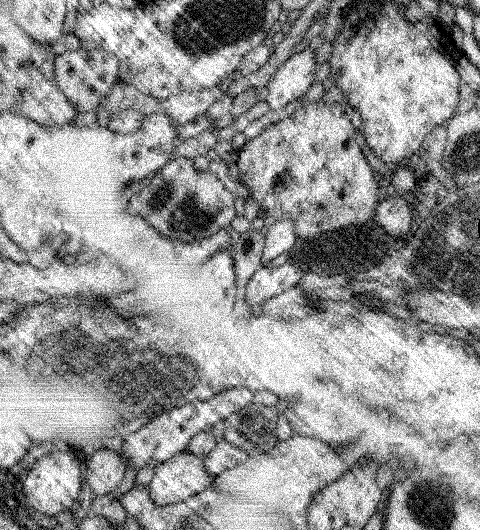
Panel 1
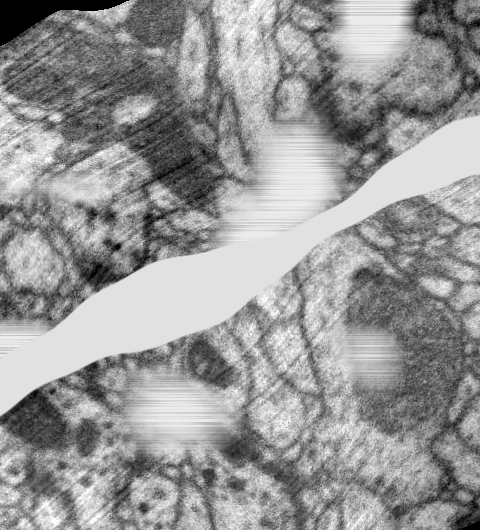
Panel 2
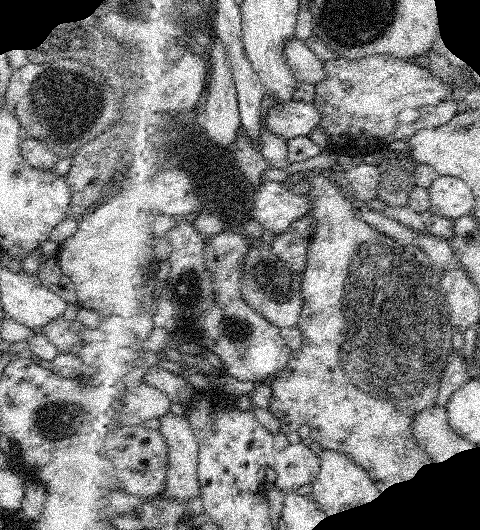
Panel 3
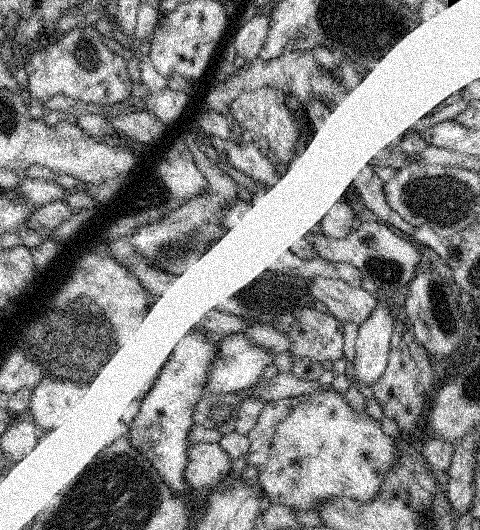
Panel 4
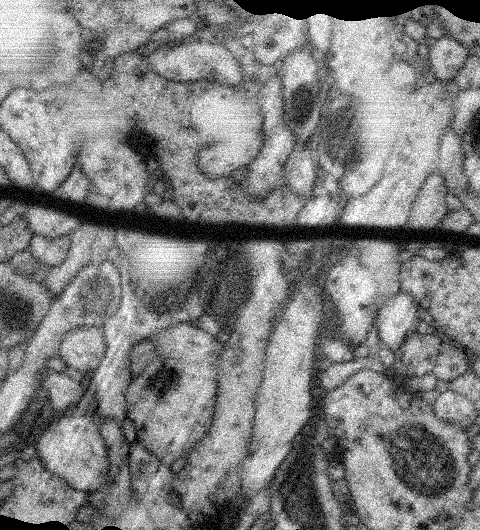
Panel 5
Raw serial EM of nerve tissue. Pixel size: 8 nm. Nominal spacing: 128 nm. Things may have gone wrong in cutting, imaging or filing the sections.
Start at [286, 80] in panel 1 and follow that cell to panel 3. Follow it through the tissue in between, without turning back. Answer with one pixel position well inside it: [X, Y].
[25, 299]

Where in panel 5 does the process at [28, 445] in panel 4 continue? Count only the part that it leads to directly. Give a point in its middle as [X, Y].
[64, 394]

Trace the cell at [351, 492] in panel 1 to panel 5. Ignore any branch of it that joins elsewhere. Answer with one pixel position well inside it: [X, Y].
[116, 177]

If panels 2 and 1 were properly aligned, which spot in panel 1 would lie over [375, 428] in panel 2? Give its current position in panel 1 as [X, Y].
[61, 332]

